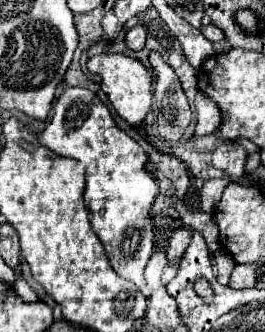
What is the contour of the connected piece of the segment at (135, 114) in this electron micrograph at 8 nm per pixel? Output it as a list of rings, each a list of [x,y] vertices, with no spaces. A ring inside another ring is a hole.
[[[97,54],[93,58],[87,60],[87,68],[93,74],[101,76],[101,90],[107,94],[111,106],[115,108],[115,112],[131,126],[137,126],[143,122],[145,114],[151,108],[151,100],[153,100],[153,76],[151,72],[135,58],[125,56],[125,54]]]

